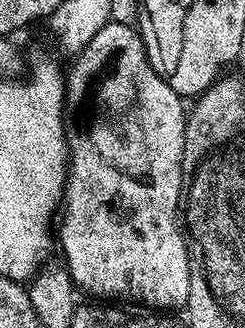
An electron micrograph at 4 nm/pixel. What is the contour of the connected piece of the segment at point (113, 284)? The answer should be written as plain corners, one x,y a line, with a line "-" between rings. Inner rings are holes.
111,19
107,24
103,25
98,33
93,35
91,43
87,43
84,49
76,54
77,57
73,61
73,66
69,69
69,74
66,72
63,77
63,84
65,87
65,103
67,106
67,113
71,120
67,125
67,140
69,142
69,164
67,166
67,184
65,187
65,195
63,198
63,212
61,217
61,233
59,229
59,249
65,252
65,261
63,260
64,268
69,270
69,276
73,279
73,284
82,294
90,293
90,298
93,299
117,299
113,297
122,297
122,302
133,303
129,301
142,301
142,306
152,307
157,311
173,311
169,309
184,310
189,304
189,288
191,287
191,275
189,274
189,256
187,255
187,247
185,246
185,238
183,236
182,226
179,224
179,210
183,205
183,178
181,176
181,164
183,163
183,143
185,142
185,119
187,116
187,105
183,100
181,94
176,93
175,90
151,67
149,57
145,53
145,44
141,42
140,32
136,28
133,29
129,25
124,25
123,22
117,19

